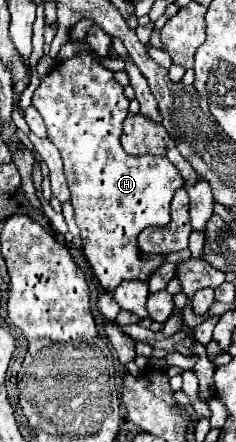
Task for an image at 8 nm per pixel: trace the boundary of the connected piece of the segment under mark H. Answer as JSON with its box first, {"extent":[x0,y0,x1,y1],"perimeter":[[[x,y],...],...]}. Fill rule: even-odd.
{"extent":[32,50,182,292],"perimeter":[[[84,50],[70,60],[56,64],[56,68],[42,78],[40,88],[32,96],[32,106],[44,118],[48,140],[60,150],[64,160],[70,204],[74,208],[74,220],[82,238],[82,252],[94,272],[94,278],[106,292],[116,290],[126,280],[148,282],[148,278],[162,266],[164,254],[146,256],[140,252],[138,234],[148,226],[166,228],[170,224],[170,202],[174,192],[182,186],[180,172],[166,158],[150,154],[128,156],[120,146],[118,134],[122,134],[122,122],[128,116],[128,104],[130,102],[124,96],[124,88],[114,80],[114,74],[106,70],[94,54]]]}

